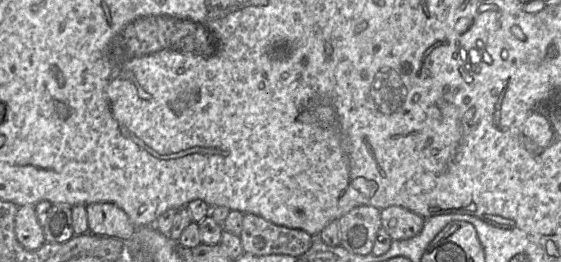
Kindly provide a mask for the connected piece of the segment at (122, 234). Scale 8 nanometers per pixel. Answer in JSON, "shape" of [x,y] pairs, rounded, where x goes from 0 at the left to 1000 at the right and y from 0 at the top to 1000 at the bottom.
{"shape":[[[166,775],[153,798],[162,893],[226,920],[242,878],[228,821],[203,775]]]}

